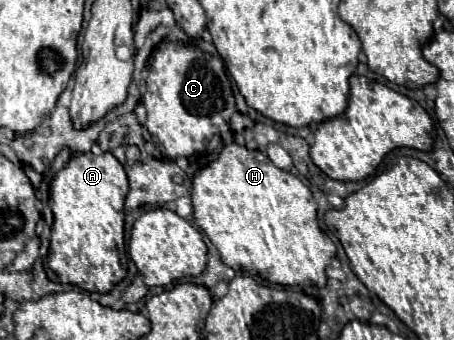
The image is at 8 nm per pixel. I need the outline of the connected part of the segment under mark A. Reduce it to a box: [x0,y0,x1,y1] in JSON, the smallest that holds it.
[47,153,127,293]

